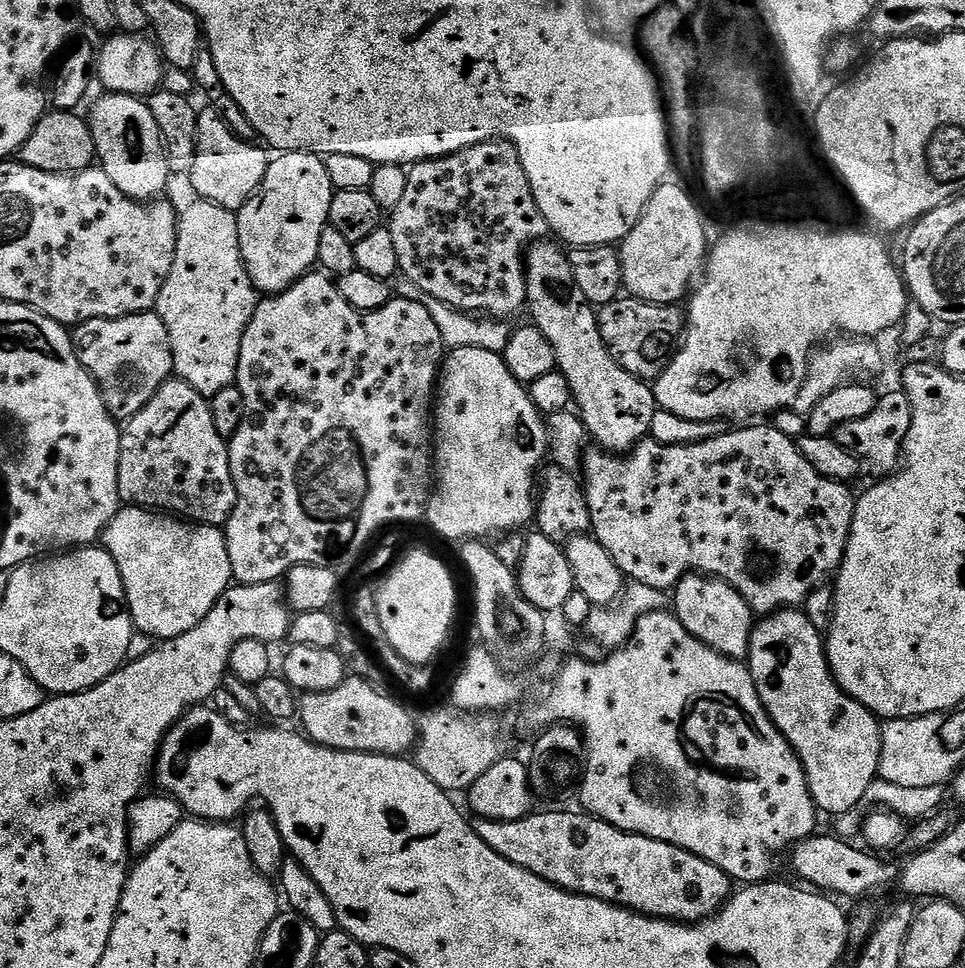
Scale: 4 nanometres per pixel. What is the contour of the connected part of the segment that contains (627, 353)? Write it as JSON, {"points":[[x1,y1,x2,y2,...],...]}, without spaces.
{"points":[[618,298,599,309,598,319,606,350,630,374,645,382,655,382,668,368,684,335,686,312,674,304,651,304,635,298]]}

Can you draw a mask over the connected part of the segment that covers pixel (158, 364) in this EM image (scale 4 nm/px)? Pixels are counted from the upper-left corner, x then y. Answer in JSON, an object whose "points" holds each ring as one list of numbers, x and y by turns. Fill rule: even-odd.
{"points":[[152,310,113,320,88,320,75,329,74,343,82,366,96,379,106,410,118,422,138,414,174,372,168,331]]}

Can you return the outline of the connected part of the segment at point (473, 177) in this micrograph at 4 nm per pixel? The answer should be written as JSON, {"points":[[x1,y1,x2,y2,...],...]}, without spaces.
{"points":[[499,138,487,140,481,144,476,144,472,148,444,156,440,160,418,162,407,169,407,174,406,194,402,197,402,202,398,202,398,206,391,209,390,219,386,224,386,227,394,234,394,246,398,250,398,266,402,276,404,276,403,279,412,284,417,293,434,298,451,308,457,308,459,312,479,314,481,317,495,318,500,322,507,321,509,319,507,316,516,316,520,311,523,313,528,303,524,257,533,244,543,241,547,237,544,235,549,235,550,229,542,210,538,210,538,202,534,202,532,187,526,178,526,170,518,158,516,147,508,140]]}

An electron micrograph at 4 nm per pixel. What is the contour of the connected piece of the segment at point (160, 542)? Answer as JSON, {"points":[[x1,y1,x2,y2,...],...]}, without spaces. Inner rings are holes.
{"points":[[124,506,108,524,106,547,108,553,116,557,118,574,124,579,133,625,160,642,186,634,198,626,230,587,226,542,219,531,206,530,202,524,174,522,167,514,150,514,146,508]]}

